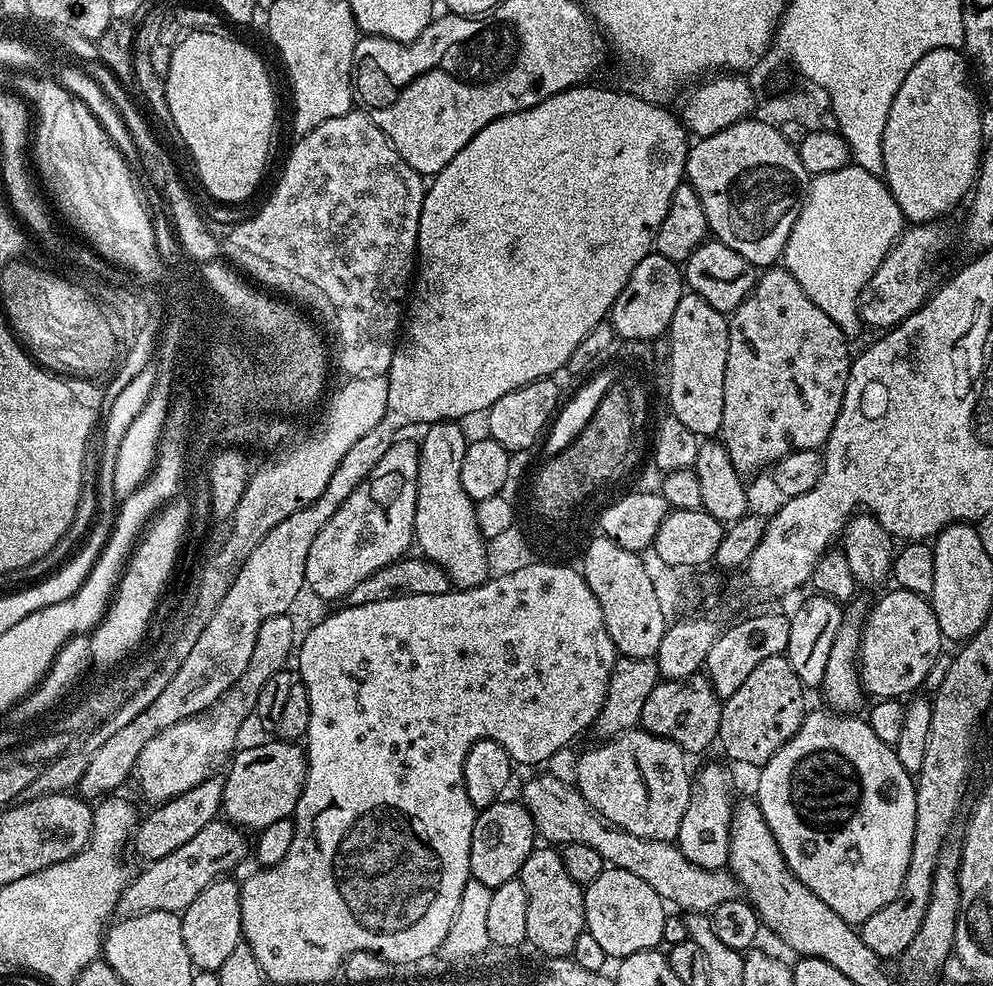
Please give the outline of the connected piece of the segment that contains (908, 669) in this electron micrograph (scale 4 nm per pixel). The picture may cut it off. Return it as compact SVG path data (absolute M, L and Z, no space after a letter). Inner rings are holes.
M893 587L876 605L867 609L864 618L864 627L860 629L860 654L858 667L860 670L860 682L864 685L864 691L869 697L882 700L894 700L908 698L912 692L921 687L924 679L930 673L930 668L942 653L942 637L938 618L934 618L929 597L919 596L905 588Z

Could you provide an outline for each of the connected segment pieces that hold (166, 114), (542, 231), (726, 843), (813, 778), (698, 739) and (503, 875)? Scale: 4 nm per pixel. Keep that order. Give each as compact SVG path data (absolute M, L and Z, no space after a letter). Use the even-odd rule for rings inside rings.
M168 4L165 8L149 7L143 13L135 29L136 41L132 47L132 80L140 87L144 100L148 103L147 111L156 115L156 120L168 131L173 142L179 141L180 135L174 128L174 118L170 118L170 106L166 102L166 78L170 70L170 58L174 50L191 32L215 32L221 27L222 16L219 11L208 8L195 8L192 4Z
M585 82L579 86L567 88L546 98L546 102L538 102L538 106L530 106L526 110L506 114L502 118L482 126L482 130L478 130L478 134L474 134L474 138L470 138L470 142L466 142L466 146L462 146L462 150L458 150L458 154L454 154L454 158L450 158L450 162L446 162L443 170L431 177L424 193L422 218L418 226L418 242L416 243L418 267L414 273L414 283L410 288L410 299L406 304L406 319L403 323L402 335L386 373L389 394L387 395L385 416L368 434L363 435L354 446L350 447L342 458L342 462L334 470L334 474L330 474L330 482L326 486L326 490L313 504L299 508L297 512L290 514L290 518L284 518L282 522L278 522L278 526L274 526L274 530L270 530L270 534L266 534L266 538L262 538L262 542L258 542L258 546L254 546L254 550L244 560L244 565L236 572L236 578L230 586L230 590L226 592L226 598L222 598L222 602L218 604L214 614L206 622L202 634L198 634L198 642L194 642L190 654L186 654L186 658L182 658L182 666L178 666L175 674L167 677L162 694L158 694L158 698L154 698L154 702L150 702L150 706L145 712L138 714L138 718L134 718L134 722L122 726L122 730L118 730L118 734L108 738L102 744L101 749L89 758L84 777L80 779L78 785L79 795L83 799L96 802L120 790L127 780L129 783L130 777L135 773L138 754L142 754L142 750L146 747L146 742L150 742L150 738L162 734L178 722L209 711L213 706L219 705L216 703L224 695L227 697L231 693L232 687L242 677L246 666L250 663L250 656L258 639L259 627L272 616L291 613L292 603L299 598L300 591L302 593L305 591L306 554L310 554L310 546L314 543L314 538L318 538L318 530L322 530L322 526L326 526L326 522L330 518L334 518L338 506L342 506L342 502L346 502L346 498L350 498L350 494L354 494L354 490L366 479L370 470L374 470L374 466L378 466L379 460L386 455L386 450L390 450L390 446L396 443L398 437L403 433L400 432L403 428L408 428L411 424L421 424L421 426L439 424L442 420L460 422L463 421L463 416L472 416L475 412L487 413L488 408L494 406L494 402L498 402L498 398L502 398L502 394L510 394L510 390L521 388L535 380L555 377L557 375L555 372L567 365L570 354L574 354L574 350L578 350L578 342L582 342L582 338L586 338L586 334L590 334L590 330L594 330L594 326L605 323L618 294L622 294L622 286L626 286L626 282L630 282L630 274L634 274L634 266L638 266L638 262L642 262L642 258L646 258L649 252L653 251L656 235L662 226L662 218L666 218L666 210L670 210L674 190L678 190L678 186L686 176L684 167L688 161L690 133L675 111L667 112L669 110L667 107L651 104L649 100L643 100L641 96L634 95L631 90L615 92L612 88L595 88L594 85L595 83Z
M708 764L700 773L695 773L690 802L686 806L686 814L682 814L682 826L678 826L674 841L682 854L686 854L690 862L694 862L694 866L702 866L706 870L728 868L734 799L732 800L732 772L727 768L729 765L724 764Z
M809 711L794 738L762 765L754 799L782 850L788 869L814 890L834 914L850 925L859 926L870 914L878 914L886 902L894 902L898 890L902 890L914 846L916 786L913 773L898 762L895 747L882 742L867 719L827 711Z
M697 674L681 680L661 679L650 690L646 706L642 706L639 727L644 731L674 742L685 753L704 752L711 744L717 743L720 734L720 710L722 698L708 681L707 675Z
M501 798L489 808L479 809L476 821L474 822L474 834L470 838L471 879L482 882L483 886L490 889L502 886L502 882L510 882L511 880L517 879L522 870L522 862L526 862L526 858L538 844L536 824L532 821L532 815L529 814L527 806L519 799L508 799Z

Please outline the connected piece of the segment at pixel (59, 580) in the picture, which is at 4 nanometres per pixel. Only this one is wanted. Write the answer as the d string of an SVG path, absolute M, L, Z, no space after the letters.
M151 360L140 370L139 374L129 382L125 389L120 391L112 406L106 410L100 436L104 440L104 453L99 470L99 482L97 484L97 508L94 522L90 525L89 532L81 545L81 548L58 570L52 572L44 578L44 600L52 596L52 600L57 606L63 605L66 598L72 597L82 586L82 582L88 580L89 572L93 569L94 562L97 561L98 554L104 549L109 536L113 532L114 522L116 521L116 509L118 501L114 494L114 469L115 459L118 458L119 447L122 446L123 435L126 434L134 419L141 413L143 406L149 400L149 394L153 392L153 386L158 383L158 363Z

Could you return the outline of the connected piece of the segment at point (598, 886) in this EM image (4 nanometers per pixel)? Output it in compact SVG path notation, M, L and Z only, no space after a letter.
M611 866L605 867L602 874L598 874L598 878L594 878L594 882L590 882L584 888L584 922L586 931L594 936L595 941L602 946L602 950L608 958L623 958L630 954L638 954L642 950L650 950L656 948L662 941L662 926L666 919L665 901L660 899L660 895L654 890L650 890L650 886L646 886L646 882L642 882L642 878L637 878L634 874L630 874L630 870L622 870Z

